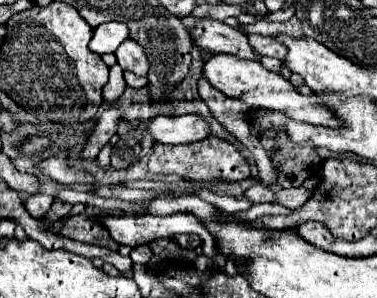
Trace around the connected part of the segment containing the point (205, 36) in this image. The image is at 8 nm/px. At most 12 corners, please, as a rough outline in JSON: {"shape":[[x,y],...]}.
{"shape":[[196,19],[190,39],[210,53],[260,61],[246,33],[216,19]]}

